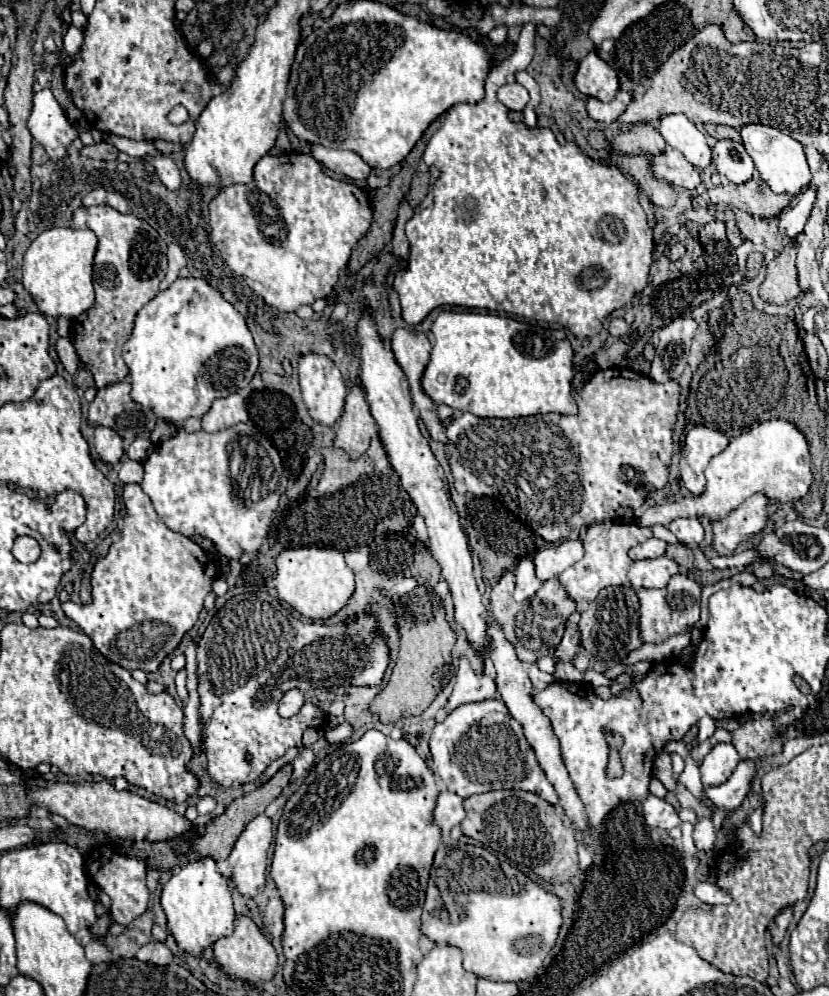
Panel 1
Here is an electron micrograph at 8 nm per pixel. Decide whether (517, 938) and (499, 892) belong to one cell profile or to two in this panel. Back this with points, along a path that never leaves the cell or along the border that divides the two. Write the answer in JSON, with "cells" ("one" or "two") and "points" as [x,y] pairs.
{"cells":"one","points":[[509,915]]}

